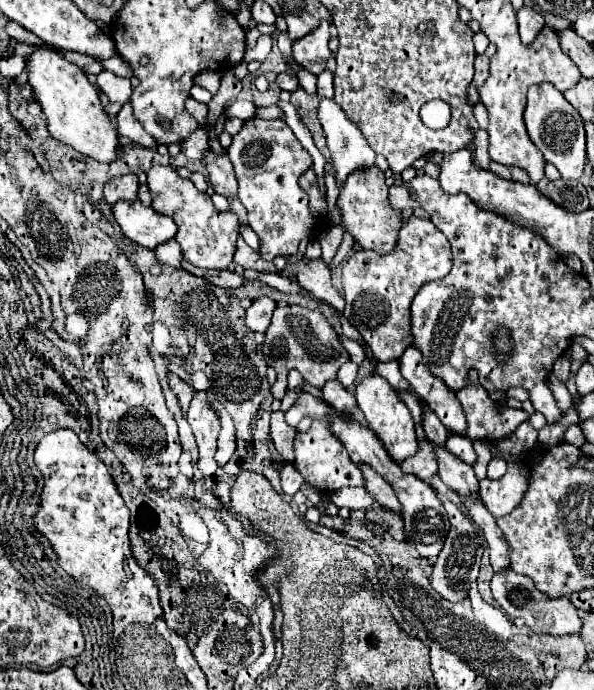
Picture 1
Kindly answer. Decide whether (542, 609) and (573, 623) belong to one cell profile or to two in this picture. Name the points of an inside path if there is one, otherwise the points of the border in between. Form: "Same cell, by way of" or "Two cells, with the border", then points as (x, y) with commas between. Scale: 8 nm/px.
Same cell, by way of (544, 609)

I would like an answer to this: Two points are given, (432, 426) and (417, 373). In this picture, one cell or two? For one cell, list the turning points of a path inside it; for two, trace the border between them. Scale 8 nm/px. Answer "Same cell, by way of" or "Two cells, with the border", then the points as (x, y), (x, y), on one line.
Two cells, with the border (425, 401), (428, 402), (431, 410), (437, 414), (442, 425), (445, 425), (445, 428), (448, 430)

